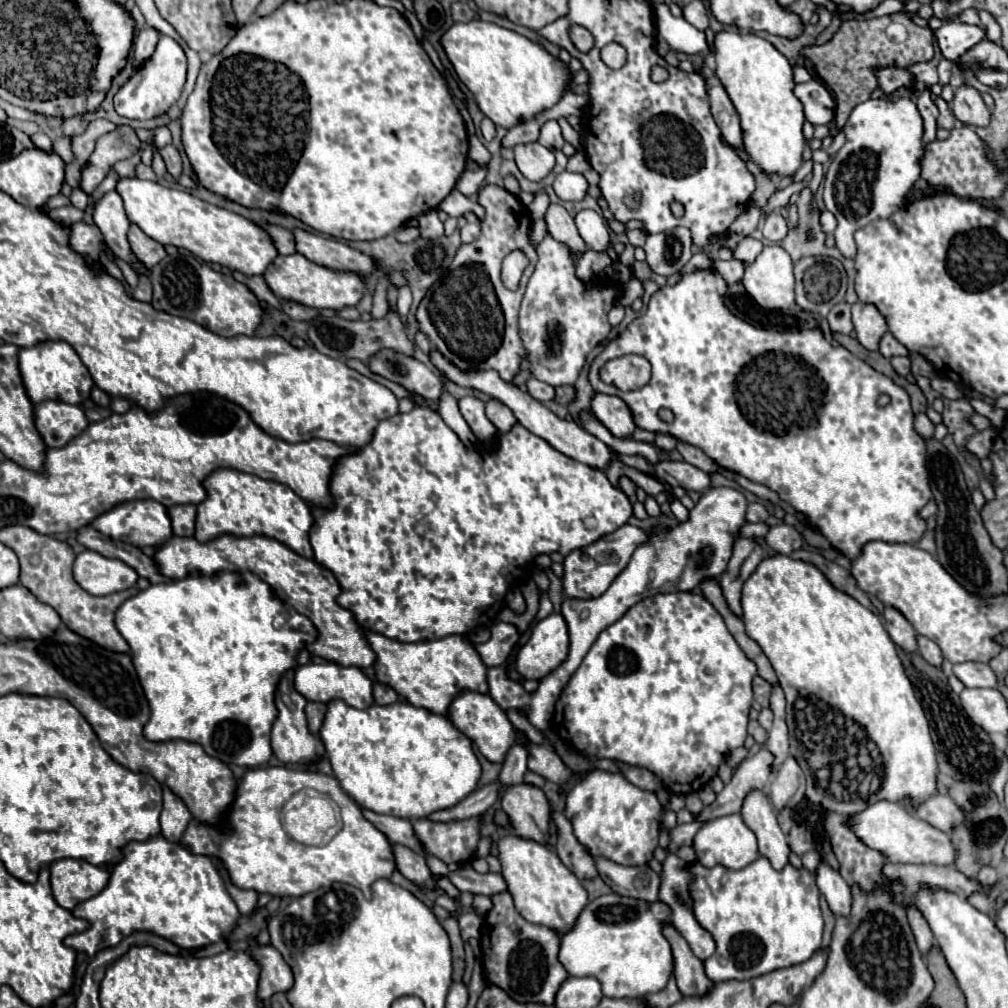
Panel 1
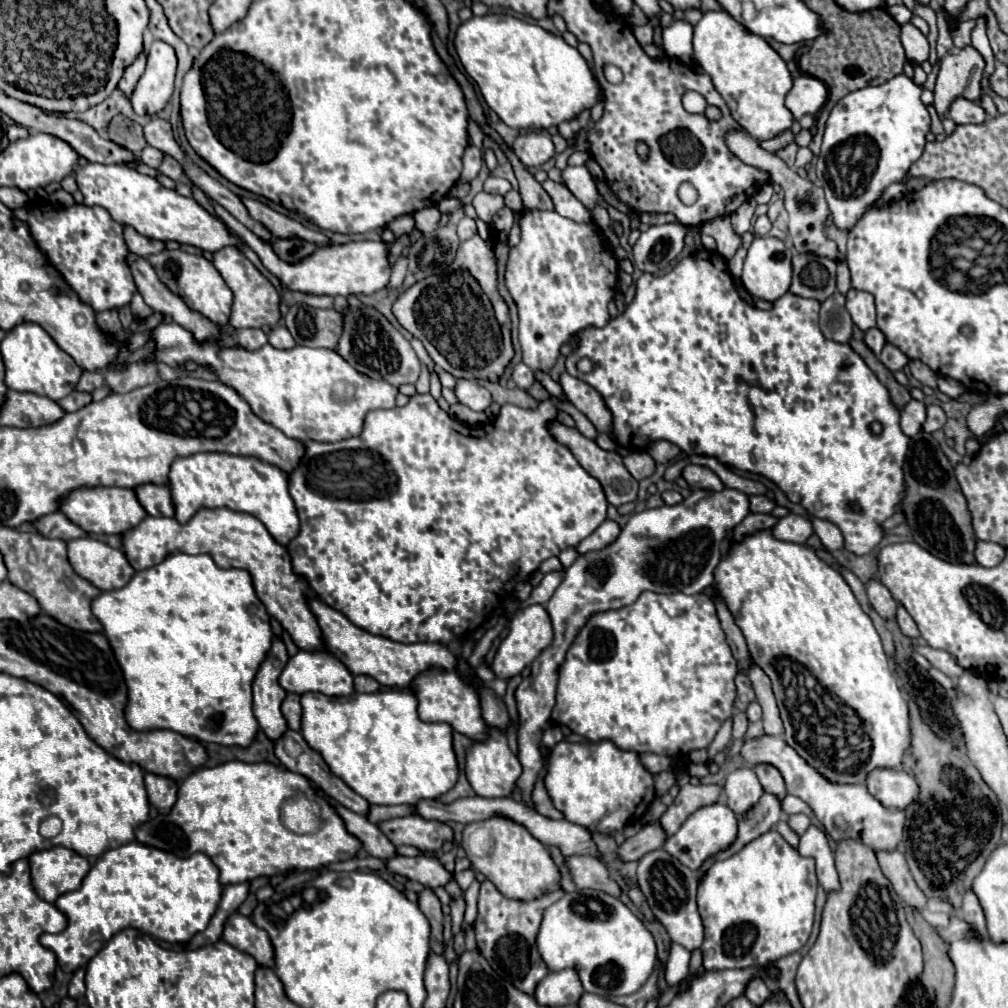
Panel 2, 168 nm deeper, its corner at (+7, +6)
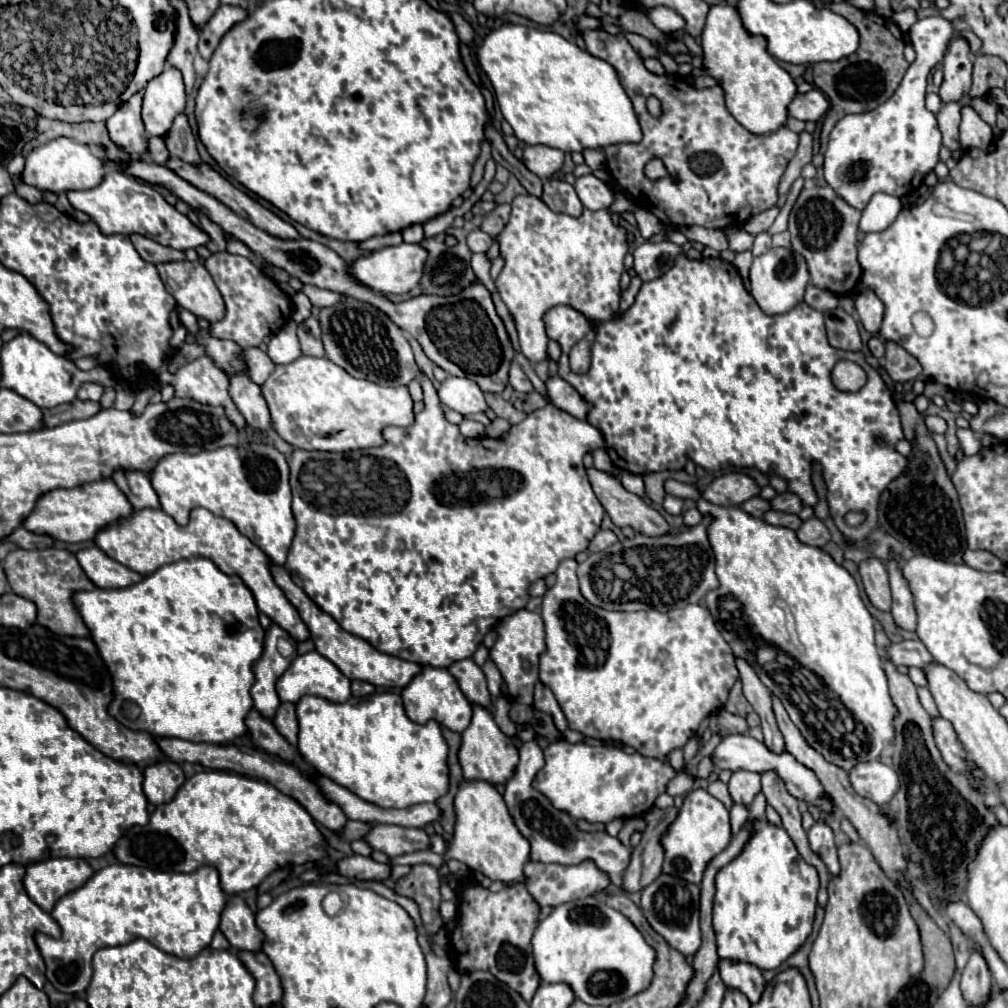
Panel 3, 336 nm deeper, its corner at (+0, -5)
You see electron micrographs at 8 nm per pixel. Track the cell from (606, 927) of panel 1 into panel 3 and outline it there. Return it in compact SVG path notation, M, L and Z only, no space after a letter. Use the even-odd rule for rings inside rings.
M601 897L577 899L553 907L549 917L537 923L531 947L541 981L567 983L575 997L589 1005L609 1007L615 1001L637 995L651 983L655 951L645 943L637 927Z

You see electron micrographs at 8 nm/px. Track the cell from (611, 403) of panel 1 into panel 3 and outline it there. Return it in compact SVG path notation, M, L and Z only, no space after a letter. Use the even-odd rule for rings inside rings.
M549 377L545 381L547 387L547 399L549 403L553 403L557 409L583 419L583 415L587 415L587 407L591 407L589 403L583 403L583 399L579 399L579 393L561 377Z

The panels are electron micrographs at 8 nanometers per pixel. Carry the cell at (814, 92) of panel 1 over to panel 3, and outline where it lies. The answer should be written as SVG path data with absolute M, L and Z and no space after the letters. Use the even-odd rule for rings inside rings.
M811 89L809 93L795 95L795 99L789 103L787 111L791 117L801 121L819 121L827 113L827 99L819 89Z

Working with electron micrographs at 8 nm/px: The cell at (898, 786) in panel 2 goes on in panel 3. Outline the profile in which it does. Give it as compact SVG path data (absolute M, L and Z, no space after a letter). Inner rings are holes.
M861 761L851 771L847 771L853 789L861 795L871 799L877 805L891 803L895 791L899 789L899 779L893 767L881 761Z

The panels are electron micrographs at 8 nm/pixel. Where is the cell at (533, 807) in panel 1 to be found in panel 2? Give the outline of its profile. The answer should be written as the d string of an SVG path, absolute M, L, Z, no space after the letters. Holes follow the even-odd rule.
M490 728L490 738L486 742L474 742L474 746L468 750L466 776L468 776L474 792L482 798L494 798L494 796L508 798L508 796L512 796L520 774L522 774L522 766L520 766L518 758L510 752L506 736L496 728Z

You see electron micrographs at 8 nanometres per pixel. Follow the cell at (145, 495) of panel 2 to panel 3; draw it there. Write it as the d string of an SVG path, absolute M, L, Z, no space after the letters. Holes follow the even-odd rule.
M117 469L113 481L125 493L133 507L159 507L159 499L143 471L135 469Z

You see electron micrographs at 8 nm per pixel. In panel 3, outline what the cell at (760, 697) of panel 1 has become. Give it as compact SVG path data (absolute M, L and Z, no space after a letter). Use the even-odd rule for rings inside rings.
M735 681L733 689L729 691L729 699L727 699L727 703L725 703L725 709L727 709L729 713L741 715L741 717L745 717L747 713L753 711L751 705L747 703L747 699L745 699L743 693L741 693L741 683L739 683L739 681Z

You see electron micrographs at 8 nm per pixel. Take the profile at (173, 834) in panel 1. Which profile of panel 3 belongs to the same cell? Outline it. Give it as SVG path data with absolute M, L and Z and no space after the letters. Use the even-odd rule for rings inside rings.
M167 759L147 765L143 769L143 793L153 805L169 803L175 791L185 783L185 775L177 763L167 763Z

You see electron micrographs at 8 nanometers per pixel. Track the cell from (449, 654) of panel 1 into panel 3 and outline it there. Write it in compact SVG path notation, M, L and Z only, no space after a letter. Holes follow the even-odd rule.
M271 563L271 575L275 579L275 583L281 587L281 591L285 593L285 597L291 601L291 605L299 611L303 623L307 625L309 629L309 635L311 635L311 641L315 643L315 651L319 655L323 655L325 659L329 659L331 663L335 663L339 667L339 671L349 677L349 679L361 679L361 681L367 681L367 683L373 683L375 687L385 687L385 689L403 689L419 671L421 667L417 663L411 663L411 661L403 661L399 657L393 657L393 655L387 655L387 653L381 653L377 651L375 647L371 647L365 639L357 637L357 635L351 635L347 633L343 627L339 627L339 623L327 615L323 609L319 609L307 595L301 587L297 587L289 573L285 571L285 567L277 565L277 563Z

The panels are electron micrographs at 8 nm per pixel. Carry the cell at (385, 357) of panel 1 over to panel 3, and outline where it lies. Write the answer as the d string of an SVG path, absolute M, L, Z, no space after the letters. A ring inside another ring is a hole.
M343 297L337 305L321 309L317 319L321 325L321 341L325 347L325 355L335 365L343 367L349 375L387 387L409 385L409 381L417 377L419 367L415 363L405 333L377 307L365 301Z

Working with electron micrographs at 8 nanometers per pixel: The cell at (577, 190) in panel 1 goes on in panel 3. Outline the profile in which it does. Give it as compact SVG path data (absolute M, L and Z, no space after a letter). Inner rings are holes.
M585 175L585 177L579 177L575 181L575 191L581 199L581 203L591 209L591 211L597 211L597 209L609 209L611 203L613 203L613 191L609 189L607 183L603 183L601 179L597 179L595 175Z

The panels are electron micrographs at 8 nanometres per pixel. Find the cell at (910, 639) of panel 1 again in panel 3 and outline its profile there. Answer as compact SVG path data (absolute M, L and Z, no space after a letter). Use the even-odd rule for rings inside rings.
M869 557L859 563L859 573L861 573L861 581L863 581L865 593L871 599L871 603L881 611L889 611L891 591L889 591L889 579L887 579L885 565L877 557Z

